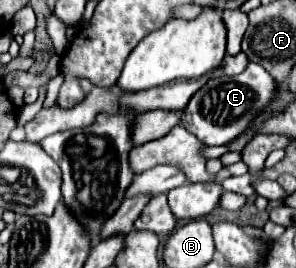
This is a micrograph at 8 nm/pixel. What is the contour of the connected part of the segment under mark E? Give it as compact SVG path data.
M248 62L246 70L236 76L222 76L208 80L186 104L180 114L180 124L194 134L206 146L222 146L240 136L246 126L258 116L258 112L270 102L276 92L276 82L272 76L254 62Z

